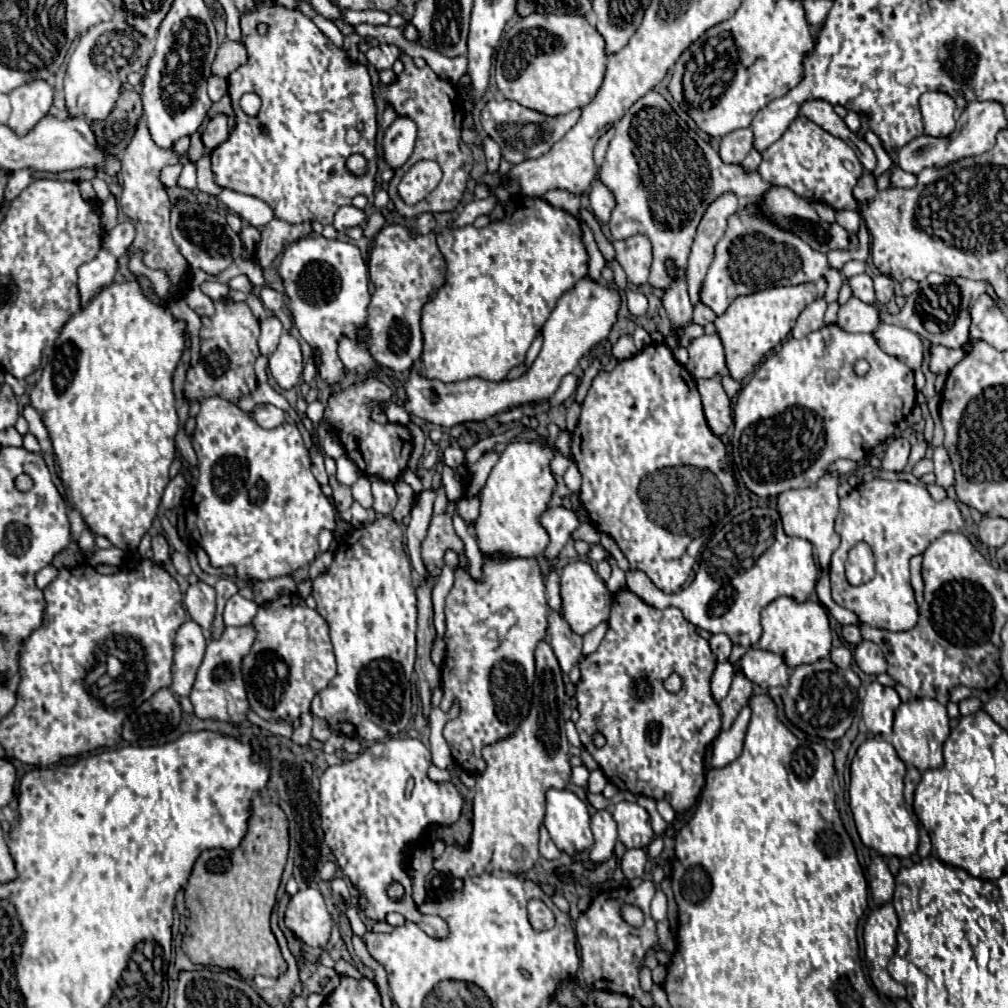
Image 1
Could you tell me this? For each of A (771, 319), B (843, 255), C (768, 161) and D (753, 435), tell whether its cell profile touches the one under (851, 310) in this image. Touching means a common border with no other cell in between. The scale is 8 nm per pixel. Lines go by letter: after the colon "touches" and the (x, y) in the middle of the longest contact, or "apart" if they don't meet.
A: apart
B: apart
C: apart
D: touches (851, 332)

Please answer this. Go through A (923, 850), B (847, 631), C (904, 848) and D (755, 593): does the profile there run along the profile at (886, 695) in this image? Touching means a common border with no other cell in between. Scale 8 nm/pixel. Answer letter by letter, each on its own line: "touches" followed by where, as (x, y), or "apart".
A: apart
B: apart
C: touches (881, 736)
D: apart

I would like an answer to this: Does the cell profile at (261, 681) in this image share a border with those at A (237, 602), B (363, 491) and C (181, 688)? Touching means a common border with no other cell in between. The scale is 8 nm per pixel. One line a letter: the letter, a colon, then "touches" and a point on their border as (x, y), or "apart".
A: touches (255, 614)
B: apart
C: apart

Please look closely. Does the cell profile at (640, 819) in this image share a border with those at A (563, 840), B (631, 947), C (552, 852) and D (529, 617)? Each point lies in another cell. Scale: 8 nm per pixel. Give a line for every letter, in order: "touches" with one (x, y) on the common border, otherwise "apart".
A: apart
B: apart
C: apart
D: apart

